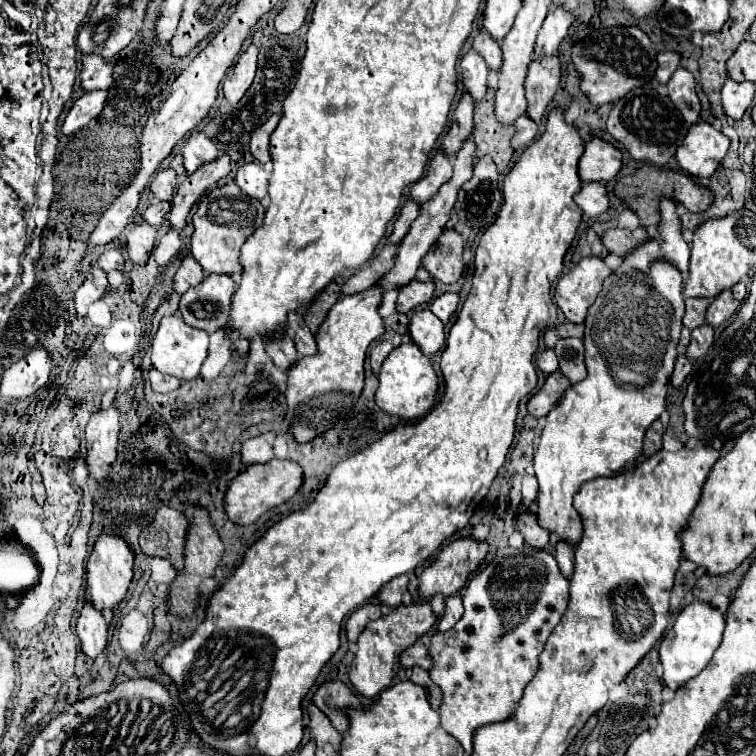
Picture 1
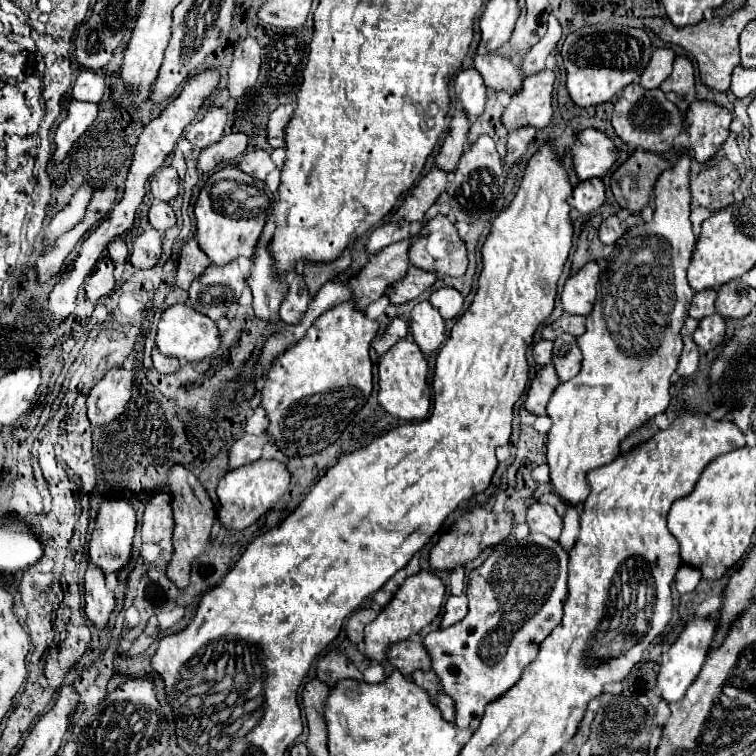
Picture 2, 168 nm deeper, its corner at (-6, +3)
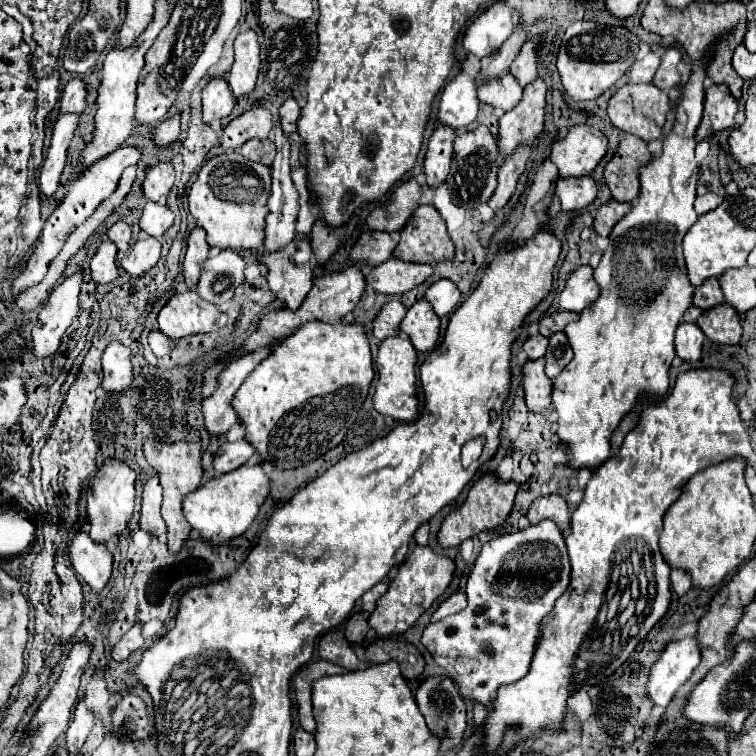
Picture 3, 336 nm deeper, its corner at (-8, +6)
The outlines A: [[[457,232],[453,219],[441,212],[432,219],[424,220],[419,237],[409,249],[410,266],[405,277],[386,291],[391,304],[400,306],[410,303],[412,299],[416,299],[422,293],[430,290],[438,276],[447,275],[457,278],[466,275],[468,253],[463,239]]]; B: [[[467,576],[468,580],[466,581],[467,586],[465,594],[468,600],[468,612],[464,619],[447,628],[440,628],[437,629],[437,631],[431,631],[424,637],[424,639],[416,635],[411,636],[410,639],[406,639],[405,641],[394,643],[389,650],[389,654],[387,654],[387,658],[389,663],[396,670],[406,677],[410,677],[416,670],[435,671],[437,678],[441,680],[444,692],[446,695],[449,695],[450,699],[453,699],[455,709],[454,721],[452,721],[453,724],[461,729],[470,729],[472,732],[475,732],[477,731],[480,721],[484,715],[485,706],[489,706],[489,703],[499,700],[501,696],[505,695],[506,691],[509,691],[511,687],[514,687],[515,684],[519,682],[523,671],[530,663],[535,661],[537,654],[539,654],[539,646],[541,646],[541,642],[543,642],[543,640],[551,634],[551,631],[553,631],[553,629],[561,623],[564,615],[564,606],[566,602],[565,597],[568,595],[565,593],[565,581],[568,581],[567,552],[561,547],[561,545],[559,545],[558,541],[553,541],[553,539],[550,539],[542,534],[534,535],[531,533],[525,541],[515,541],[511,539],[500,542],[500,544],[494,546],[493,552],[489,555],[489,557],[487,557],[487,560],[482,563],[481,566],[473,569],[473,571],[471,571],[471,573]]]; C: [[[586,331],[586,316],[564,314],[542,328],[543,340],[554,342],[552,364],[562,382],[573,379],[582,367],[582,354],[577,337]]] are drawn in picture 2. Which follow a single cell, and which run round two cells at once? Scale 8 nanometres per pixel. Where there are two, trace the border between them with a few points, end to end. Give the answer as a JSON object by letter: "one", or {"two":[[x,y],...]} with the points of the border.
{"A":{"two":[[410,264],[424,269],[438,275]]},"B":{"two":[[422,639],[422,644],[430,657],[432,669]]},"C":{"two":[[575,338],[569,332],[564,332],[554,342]]}}

